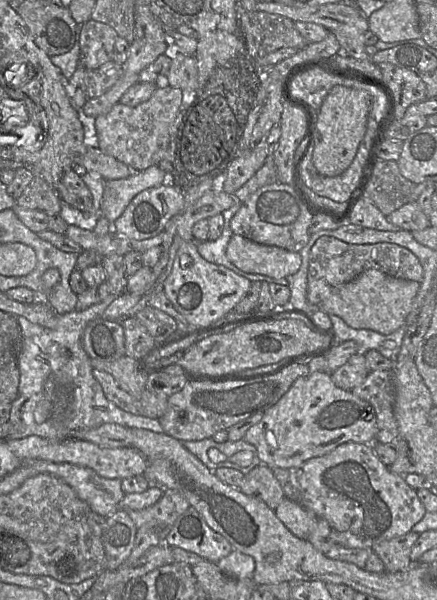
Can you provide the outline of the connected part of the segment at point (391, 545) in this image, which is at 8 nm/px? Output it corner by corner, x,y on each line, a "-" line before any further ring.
411,530
404,535
372,546
372,550
382,559
387,572
404,571
412,564
410,553
418,537
419,534

